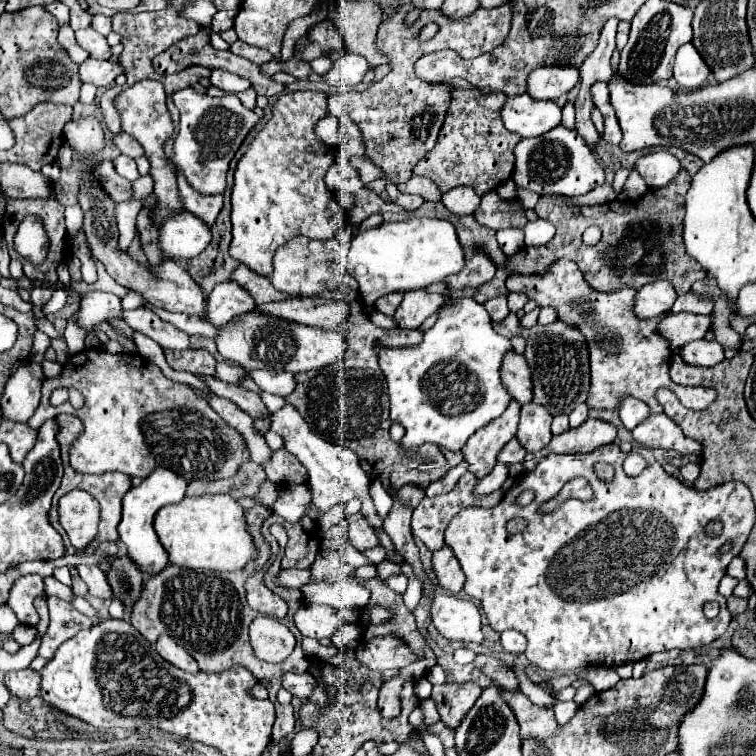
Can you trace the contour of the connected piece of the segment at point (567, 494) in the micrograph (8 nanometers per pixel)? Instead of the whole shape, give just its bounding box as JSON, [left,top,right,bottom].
[540,478,593,513]

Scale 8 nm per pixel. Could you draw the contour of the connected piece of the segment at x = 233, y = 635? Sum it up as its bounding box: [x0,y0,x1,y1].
[131,564,309,742]

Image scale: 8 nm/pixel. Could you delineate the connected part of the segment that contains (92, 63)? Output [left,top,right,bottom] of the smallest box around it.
[79,58,125,86]

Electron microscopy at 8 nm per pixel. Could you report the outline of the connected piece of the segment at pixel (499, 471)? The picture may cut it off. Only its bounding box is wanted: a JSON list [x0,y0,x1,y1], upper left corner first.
[477,462,509,494]

